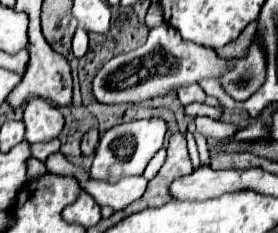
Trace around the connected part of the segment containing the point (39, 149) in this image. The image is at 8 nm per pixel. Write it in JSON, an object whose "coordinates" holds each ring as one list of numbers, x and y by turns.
{"coordinates":[[53,141,53,143,33,143,31,145,31,155,45,161,49,153,53,151,59,151,59,141]]}

